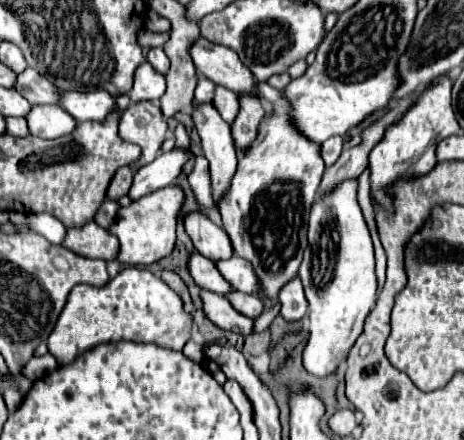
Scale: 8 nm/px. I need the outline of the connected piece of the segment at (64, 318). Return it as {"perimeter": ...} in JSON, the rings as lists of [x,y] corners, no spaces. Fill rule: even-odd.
{"perimeter":[[[128,266],[120,270],[116,278],[108,280],[108,284],[104,284],[102,288],[94,288],[88,284],[78,284],[72,288],[68,296],[68,304],[64,306],[52,334],[48,336],[48,350],[50,354],[56,356],[60,364],[74,362],[74,358],[78,358],[80,354],[84,354],[86,350],[98,344],[118,342],[118,340],[132,340],[138,344],[158,344],[162,348],[180,352],[192,336],[192,326],[194,326],[192,316],[184,312],[182,300],[178,298],[178,294],[174,294],[174,290],[170,290],[170,286],[166,286],[166,282],[162,282],[162,278],[154,276],[146,268]]]}

